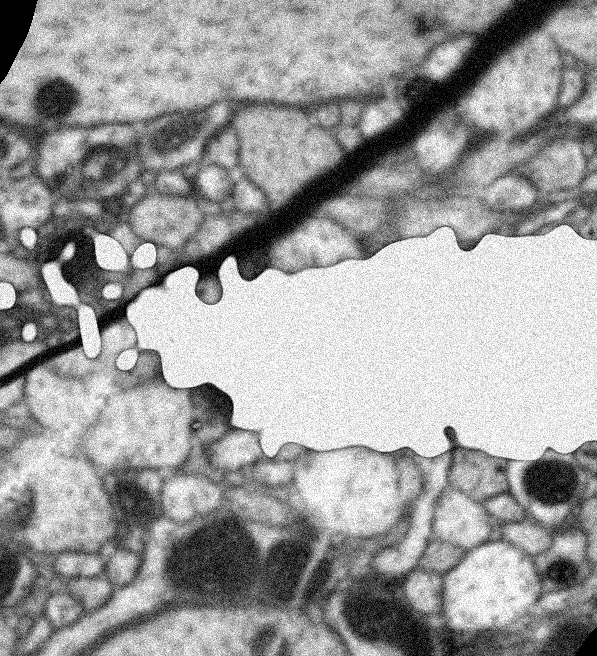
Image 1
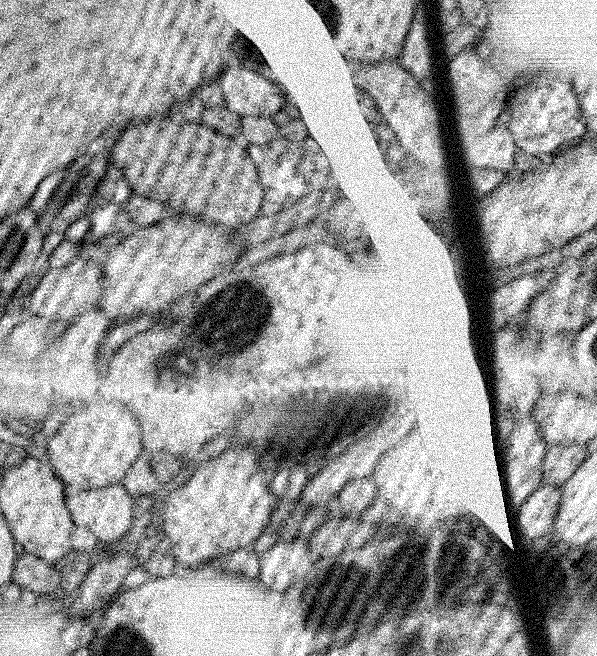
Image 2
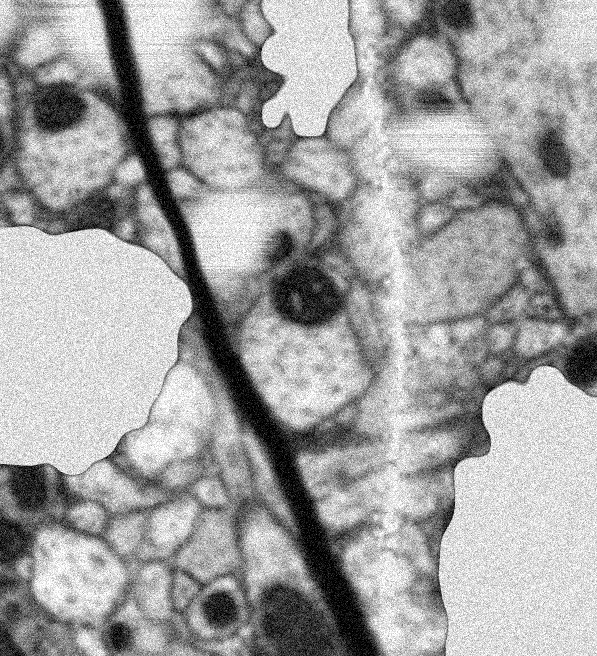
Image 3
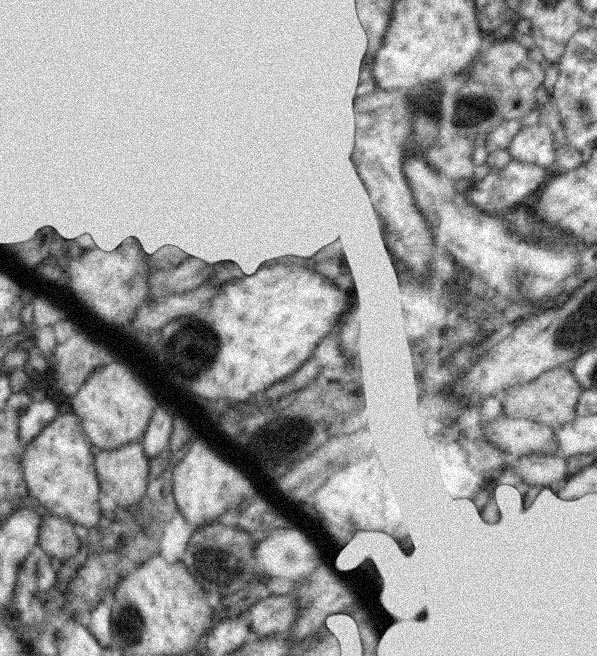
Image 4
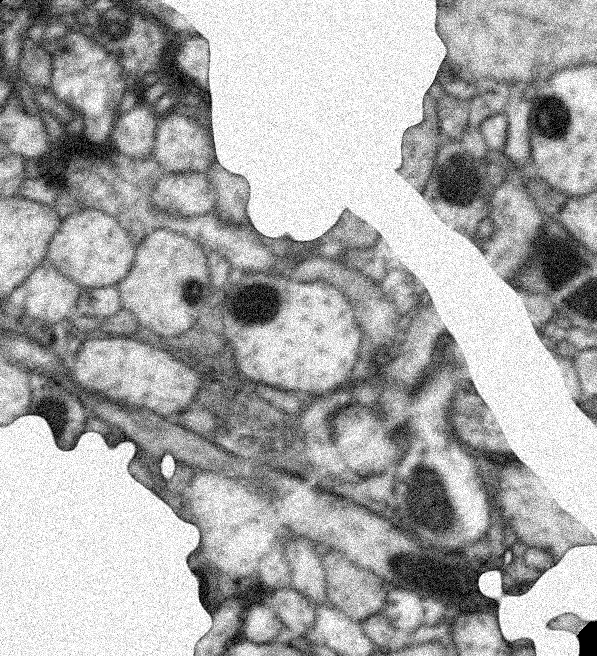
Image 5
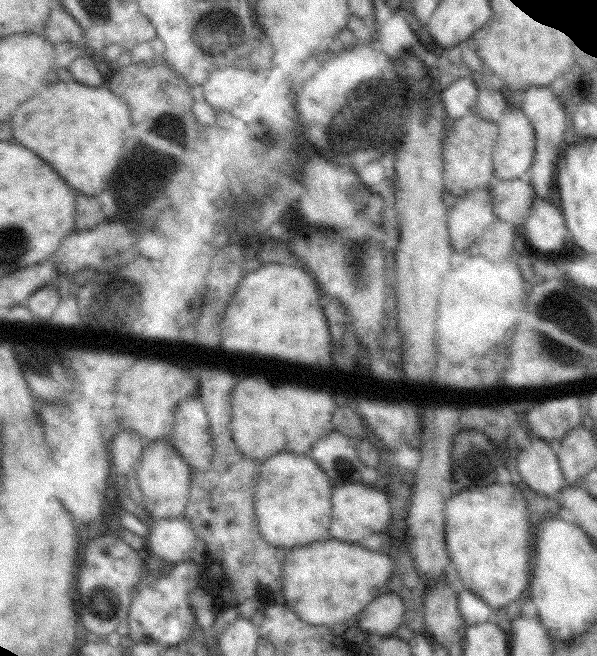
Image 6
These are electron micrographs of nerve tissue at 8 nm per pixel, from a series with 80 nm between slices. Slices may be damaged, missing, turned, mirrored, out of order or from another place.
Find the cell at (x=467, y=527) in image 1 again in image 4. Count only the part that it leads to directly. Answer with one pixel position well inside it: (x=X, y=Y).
(x=517, y=437)

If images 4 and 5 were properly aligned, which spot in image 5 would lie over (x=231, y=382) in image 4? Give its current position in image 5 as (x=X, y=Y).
(x=246, y=353)

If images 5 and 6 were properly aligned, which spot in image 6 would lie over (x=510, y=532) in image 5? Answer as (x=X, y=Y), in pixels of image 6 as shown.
(x=351, y=37)

